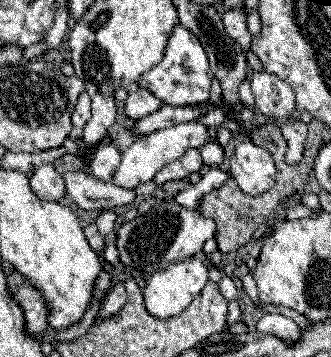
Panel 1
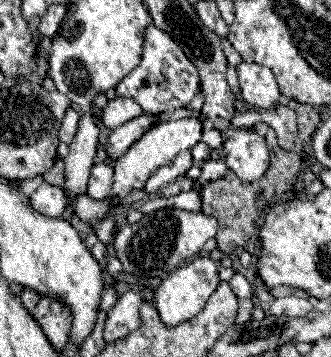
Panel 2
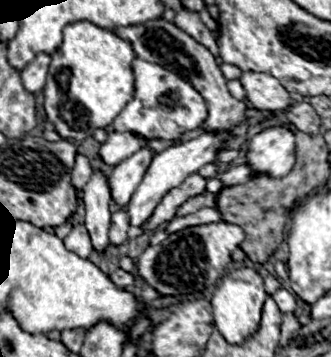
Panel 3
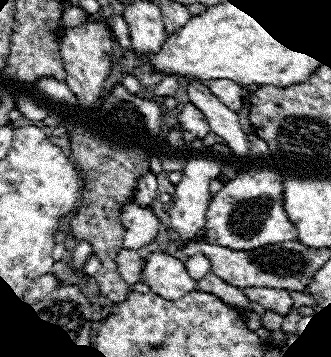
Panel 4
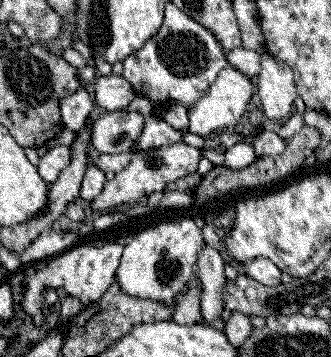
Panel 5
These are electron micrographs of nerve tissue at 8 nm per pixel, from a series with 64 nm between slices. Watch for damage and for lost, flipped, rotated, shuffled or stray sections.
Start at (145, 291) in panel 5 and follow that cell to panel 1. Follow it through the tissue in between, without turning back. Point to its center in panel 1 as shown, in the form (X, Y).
(169, 292)

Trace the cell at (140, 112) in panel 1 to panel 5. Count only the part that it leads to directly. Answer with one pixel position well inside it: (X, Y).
(113, 94)

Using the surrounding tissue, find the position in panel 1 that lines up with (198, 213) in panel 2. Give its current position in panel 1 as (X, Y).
(198, 216)

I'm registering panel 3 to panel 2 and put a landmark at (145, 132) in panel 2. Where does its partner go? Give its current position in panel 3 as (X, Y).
(153, 161)

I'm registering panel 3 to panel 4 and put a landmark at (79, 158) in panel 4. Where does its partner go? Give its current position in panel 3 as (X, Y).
(280, 234)

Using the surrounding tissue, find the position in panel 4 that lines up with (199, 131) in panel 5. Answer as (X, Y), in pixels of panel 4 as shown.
(184, 183)

